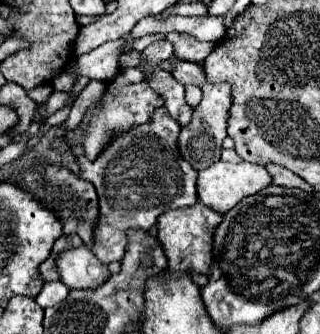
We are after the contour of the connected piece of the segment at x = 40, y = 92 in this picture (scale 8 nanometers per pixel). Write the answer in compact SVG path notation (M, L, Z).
M41 85L41 87L33 87L33 91L27 91L27 95L37 103L37 105L41 105L45 99L47 99L47 95L51 93L53 89L51 89L51 85Z

